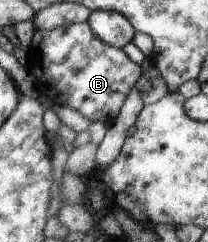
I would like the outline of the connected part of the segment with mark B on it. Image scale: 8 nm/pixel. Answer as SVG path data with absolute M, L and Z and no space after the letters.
M87 21L51 30L33 28L26 54L26 67L34 76L34 85L41 96L51 100L55 107L68 106L87 120L101 122L105 127L114 124L119 108L141 76L139 64L134 63L122 48L109 46L96 37Z

